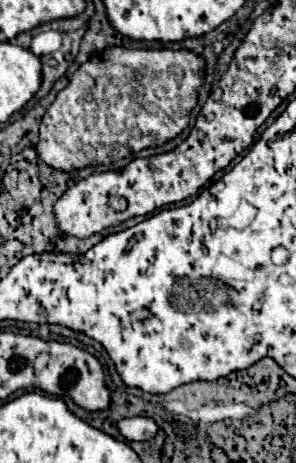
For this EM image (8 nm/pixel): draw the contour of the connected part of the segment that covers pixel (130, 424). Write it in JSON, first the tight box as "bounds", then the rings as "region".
{"bounds":[118,418,158,440],"region":[[[124,418],[118,422],[118,430],[126,440],[150,440],[158,432],[158,424],[152,418]]]}

